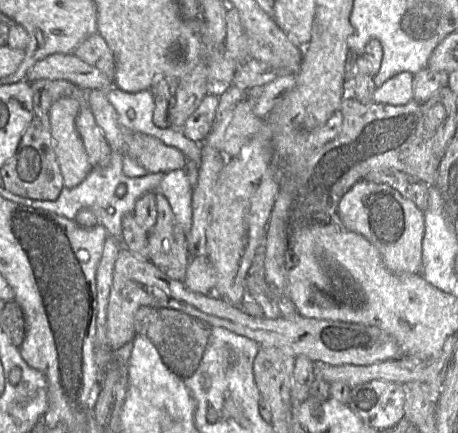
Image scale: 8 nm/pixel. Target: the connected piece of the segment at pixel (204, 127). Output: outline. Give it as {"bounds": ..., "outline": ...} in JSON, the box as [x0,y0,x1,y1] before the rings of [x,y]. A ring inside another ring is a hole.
{"bounds":[183,92,220,143],"outline":[[[209,92],[202,99],[195,112],[185,122],[183,132],[186,137],[201,143],[209,134],[214,123],[220,96]]]}

